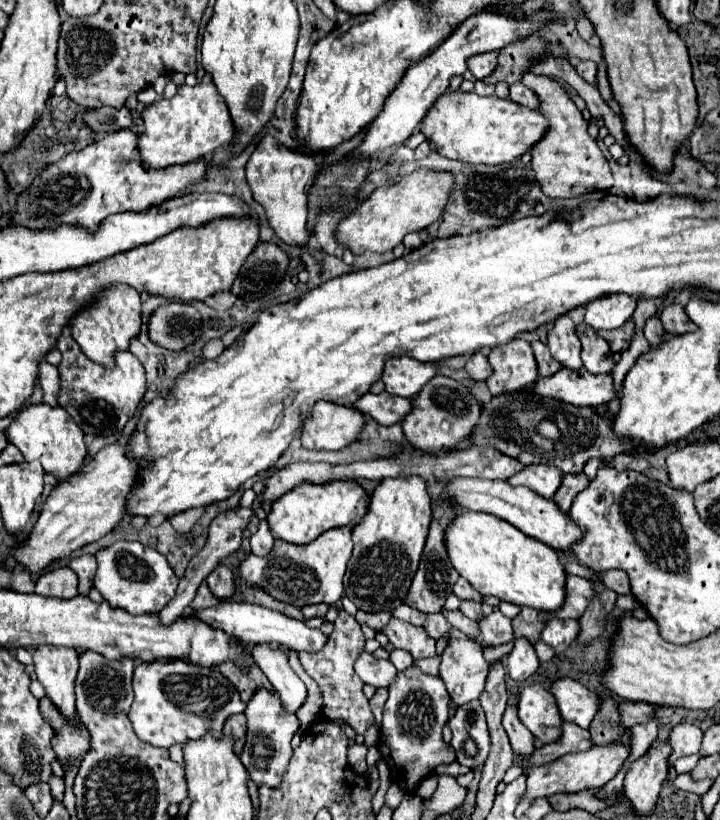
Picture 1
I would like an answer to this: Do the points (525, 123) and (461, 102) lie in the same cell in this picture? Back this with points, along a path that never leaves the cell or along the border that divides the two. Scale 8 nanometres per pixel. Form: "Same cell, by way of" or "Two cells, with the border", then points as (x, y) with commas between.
Same cell, by way of (493, 116)

